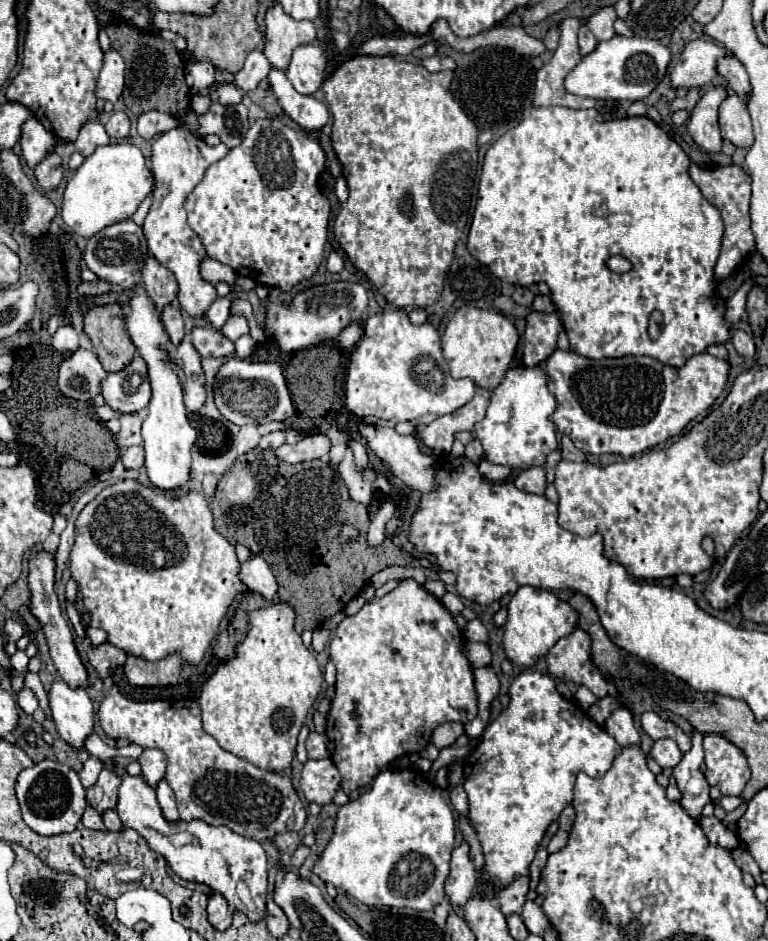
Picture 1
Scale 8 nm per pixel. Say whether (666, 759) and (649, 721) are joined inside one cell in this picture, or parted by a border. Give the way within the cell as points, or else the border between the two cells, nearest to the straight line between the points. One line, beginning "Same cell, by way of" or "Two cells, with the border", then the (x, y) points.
Two cells, with the border (654, 740), (660, 740), (664, 737), (669, 737), (670, 739), (676, 741), (678, 747), (684, 753)

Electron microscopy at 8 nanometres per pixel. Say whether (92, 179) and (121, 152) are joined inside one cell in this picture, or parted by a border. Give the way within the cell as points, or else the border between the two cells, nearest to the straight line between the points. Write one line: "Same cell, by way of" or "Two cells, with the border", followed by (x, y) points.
Same cell, by way of (94, 164)

